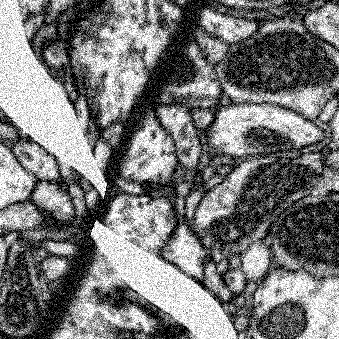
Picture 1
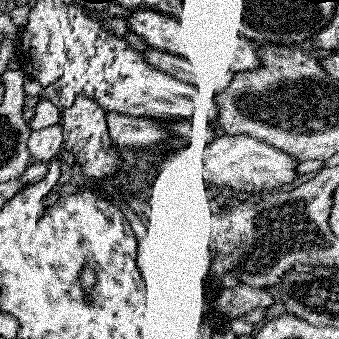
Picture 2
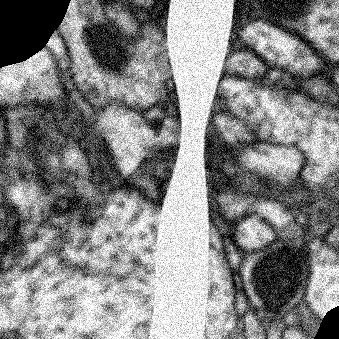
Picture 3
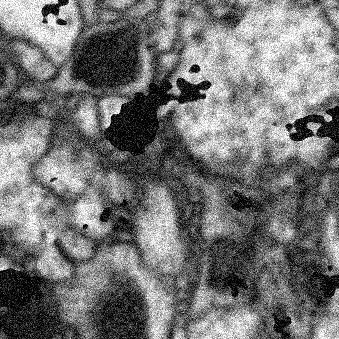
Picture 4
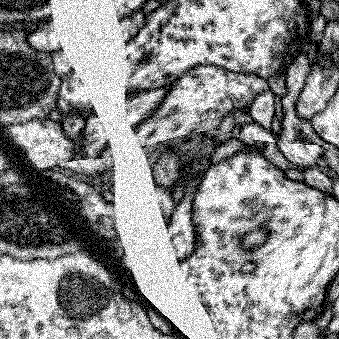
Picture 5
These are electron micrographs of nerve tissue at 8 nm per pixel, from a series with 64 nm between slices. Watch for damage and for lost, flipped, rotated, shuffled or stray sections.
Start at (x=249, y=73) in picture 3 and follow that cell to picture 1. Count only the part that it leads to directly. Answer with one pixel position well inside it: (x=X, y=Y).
(x=214, y=49)

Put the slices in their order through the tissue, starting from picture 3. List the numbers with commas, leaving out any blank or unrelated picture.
3, 4, 2, 5, 1

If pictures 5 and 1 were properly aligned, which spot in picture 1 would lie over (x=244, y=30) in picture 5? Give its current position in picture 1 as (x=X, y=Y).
(x=131, y=69)

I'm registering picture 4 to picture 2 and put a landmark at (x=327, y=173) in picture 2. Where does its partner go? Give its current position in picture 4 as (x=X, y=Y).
(x=190, y=317)

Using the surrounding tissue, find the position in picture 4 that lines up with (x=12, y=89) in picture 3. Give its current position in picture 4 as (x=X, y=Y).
(x=237, y=314)

